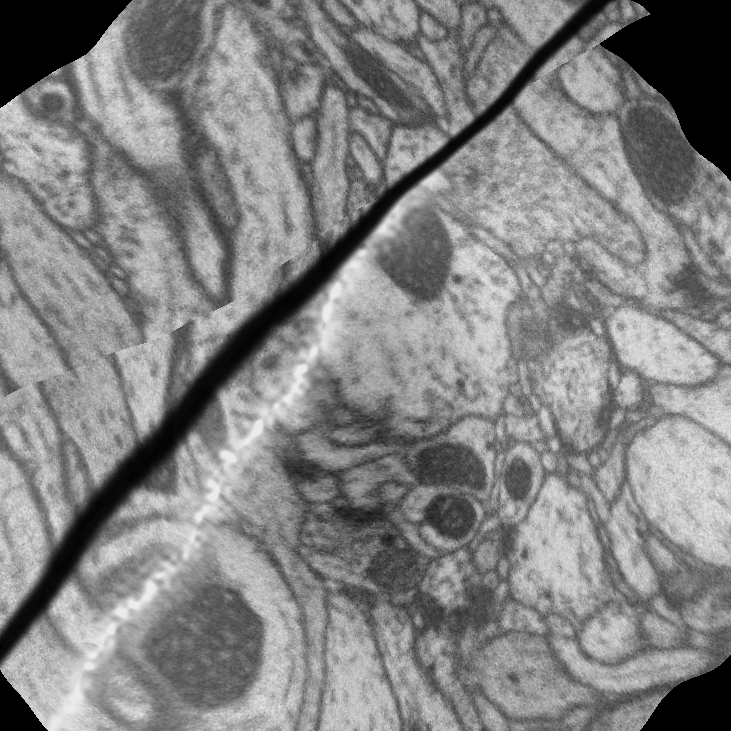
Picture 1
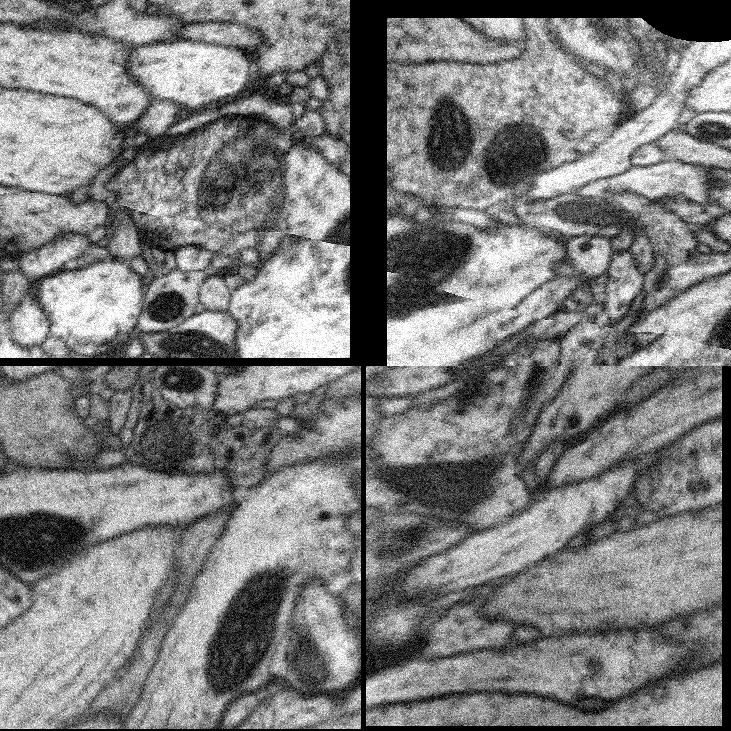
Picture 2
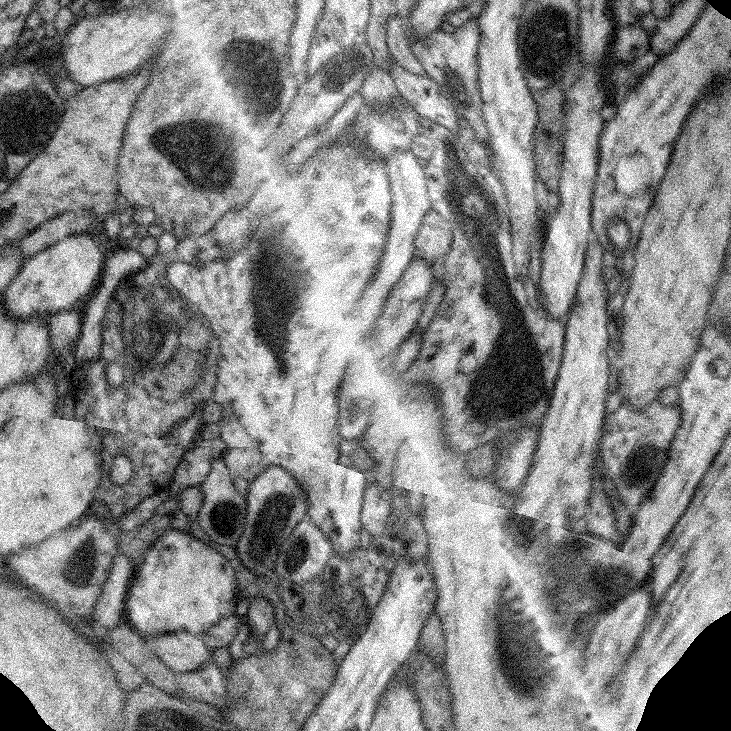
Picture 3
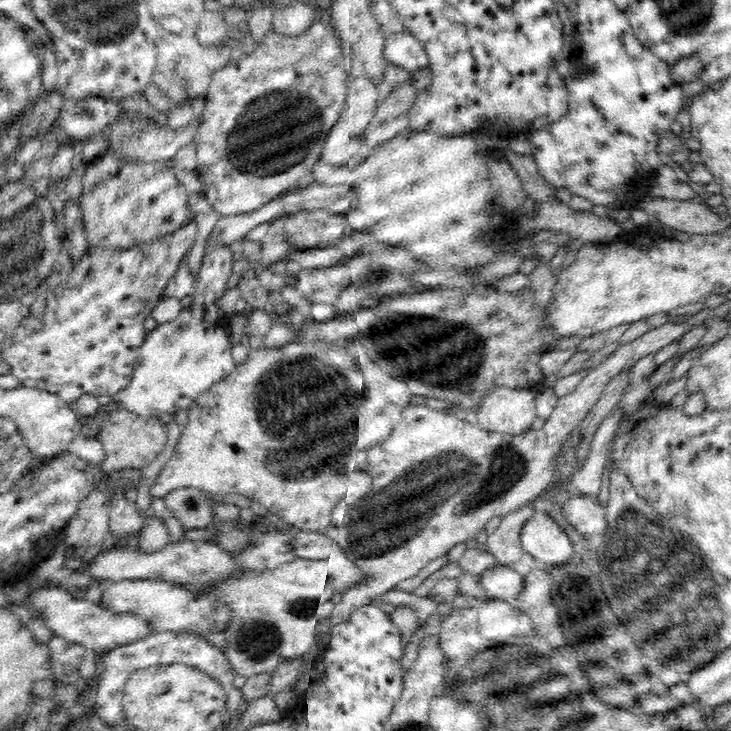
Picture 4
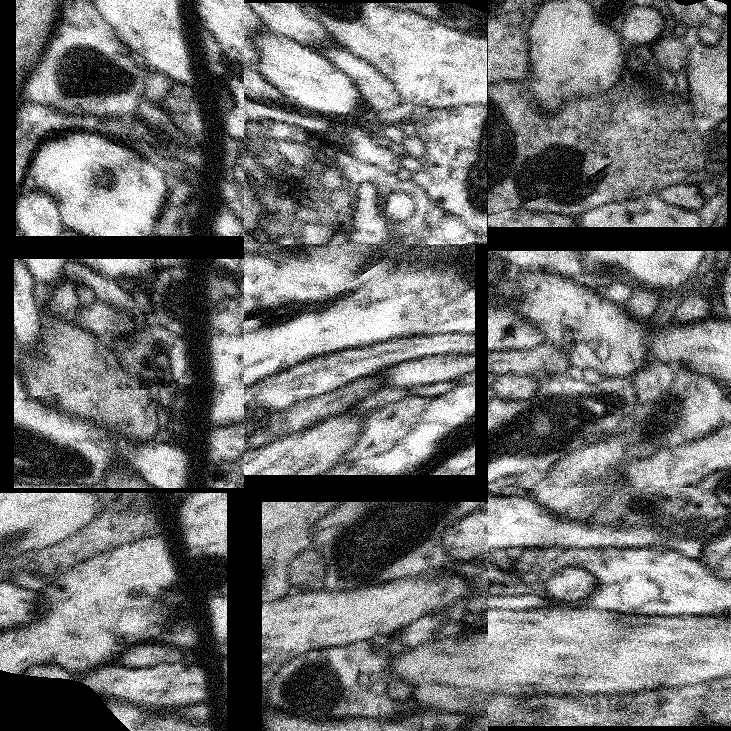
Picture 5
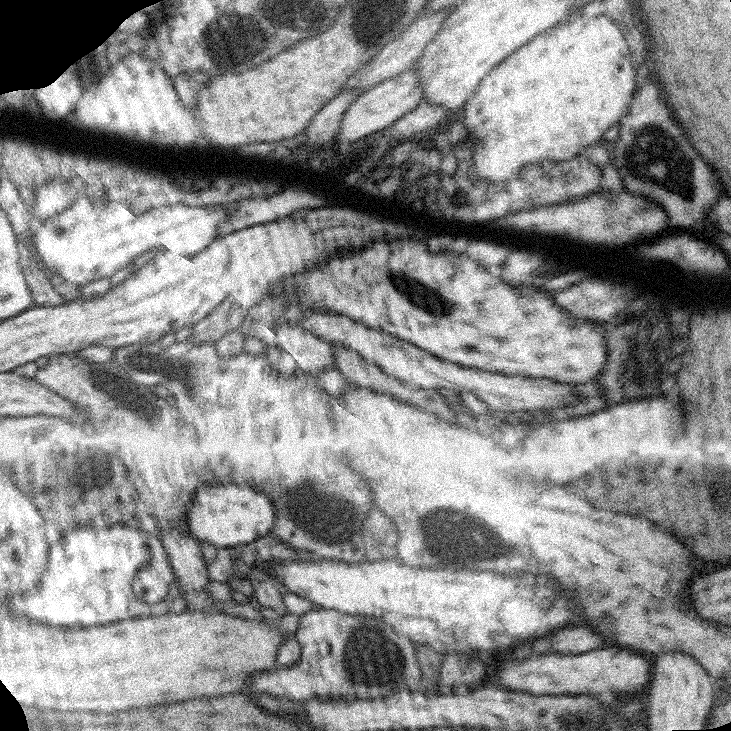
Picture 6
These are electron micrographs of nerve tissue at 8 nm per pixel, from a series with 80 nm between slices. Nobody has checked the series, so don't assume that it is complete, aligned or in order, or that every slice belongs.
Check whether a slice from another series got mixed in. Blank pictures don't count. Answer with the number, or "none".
4

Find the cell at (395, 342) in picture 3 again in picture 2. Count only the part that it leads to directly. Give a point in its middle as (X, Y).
(423, 373)

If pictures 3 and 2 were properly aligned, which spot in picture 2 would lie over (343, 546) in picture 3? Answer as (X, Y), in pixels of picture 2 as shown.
(210, 411)

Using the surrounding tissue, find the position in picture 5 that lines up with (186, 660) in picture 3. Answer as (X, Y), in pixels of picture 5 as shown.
(32, 208)

